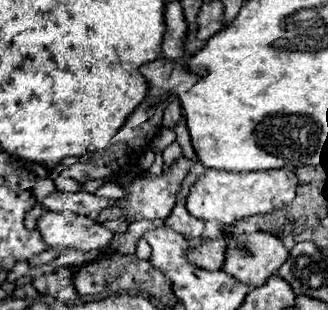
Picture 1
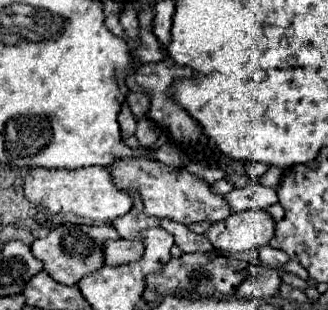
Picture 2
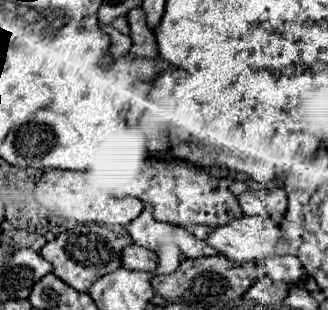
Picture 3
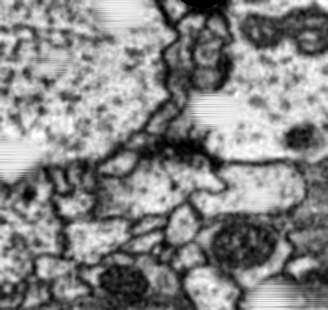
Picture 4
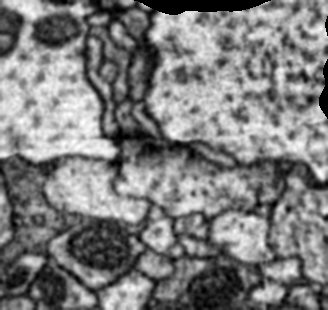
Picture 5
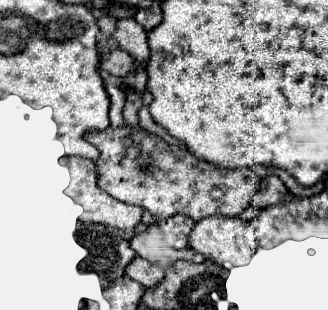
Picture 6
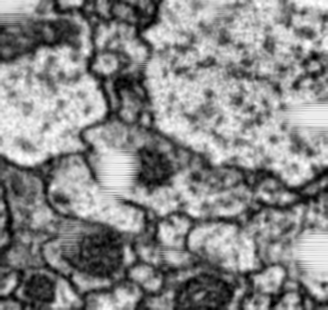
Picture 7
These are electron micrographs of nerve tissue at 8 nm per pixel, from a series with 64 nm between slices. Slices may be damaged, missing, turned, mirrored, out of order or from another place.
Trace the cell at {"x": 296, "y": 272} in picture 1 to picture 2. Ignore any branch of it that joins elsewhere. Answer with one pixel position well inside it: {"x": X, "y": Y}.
{"x": 6, "y": 275}

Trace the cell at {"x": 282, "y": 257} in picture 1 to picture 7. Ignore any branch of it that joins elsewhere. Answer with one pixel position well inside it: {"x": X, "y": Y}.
{"x": 95, "y": 258}

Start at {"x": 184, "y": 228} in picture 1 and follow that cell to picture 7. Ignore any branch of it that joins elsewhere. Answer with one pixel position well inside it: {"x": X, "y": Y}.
{"x": 151, "y": 254}

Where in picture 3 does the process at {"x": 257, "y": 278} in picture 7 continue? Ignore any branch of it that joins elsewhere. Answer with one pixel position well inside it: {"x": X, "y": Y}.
{"x": 280, "y": 269}

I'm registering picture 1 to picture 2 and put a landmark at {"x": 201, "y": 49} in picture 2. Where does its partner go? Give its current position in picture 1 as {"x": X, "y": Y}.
{"x": 134, "y": 42}

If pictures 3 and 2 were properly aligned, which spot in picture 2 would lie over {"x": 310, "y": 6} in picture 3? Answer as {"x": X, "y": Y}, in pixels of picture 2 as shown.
{"x": 318, "y": 10}

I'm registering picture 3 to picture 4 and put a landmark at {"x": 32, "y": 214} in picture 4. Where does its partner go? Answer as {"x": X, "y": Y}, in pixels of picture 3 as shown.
{"x": 299, "y": 211}

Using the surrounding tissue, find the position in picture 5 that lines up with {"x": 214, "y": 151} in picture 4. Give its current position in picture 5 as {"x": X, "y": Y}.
{"x": 121, "y": 149}

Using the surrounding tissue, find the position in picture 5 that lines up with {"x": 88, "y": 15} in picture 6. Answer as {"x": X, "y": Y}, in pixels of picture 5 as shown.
{"x": 76, "y": 17}

